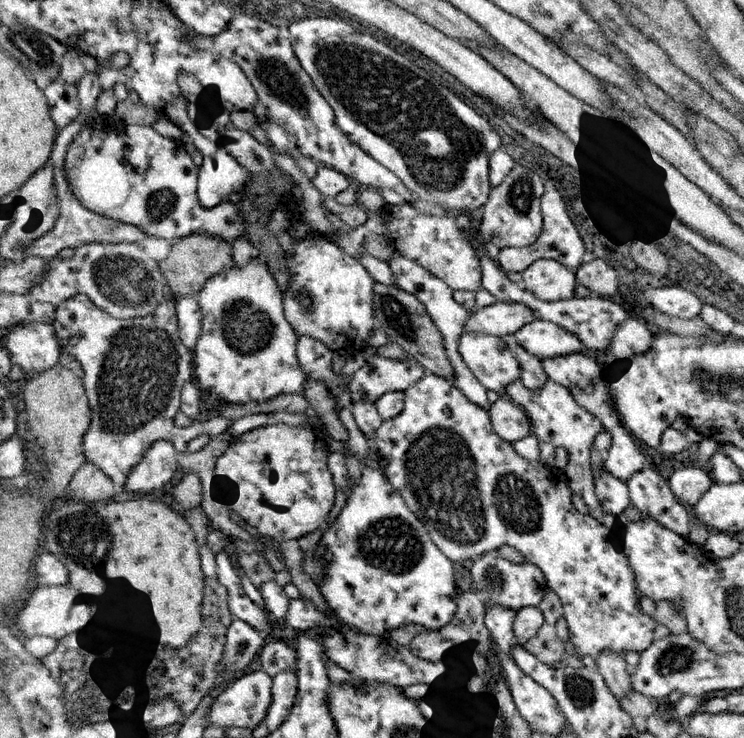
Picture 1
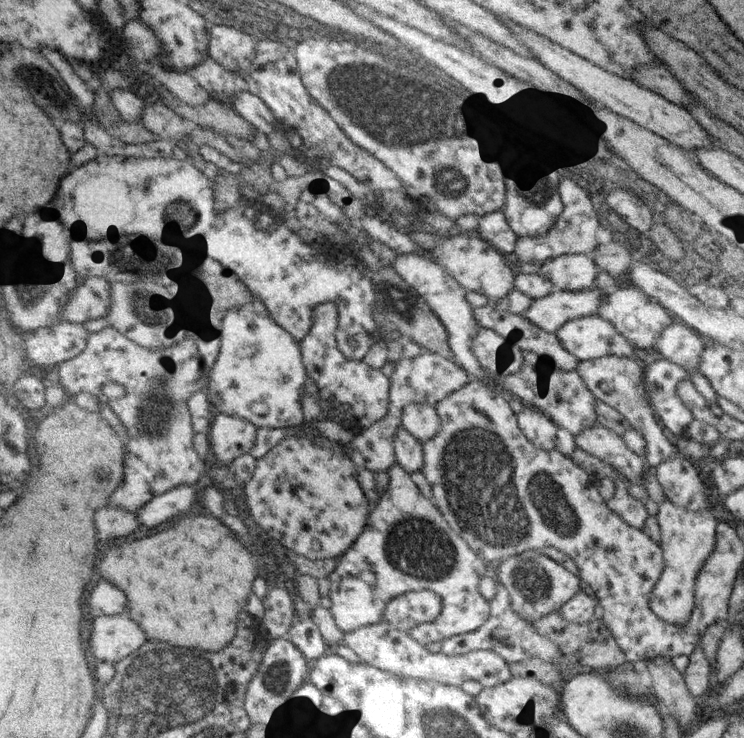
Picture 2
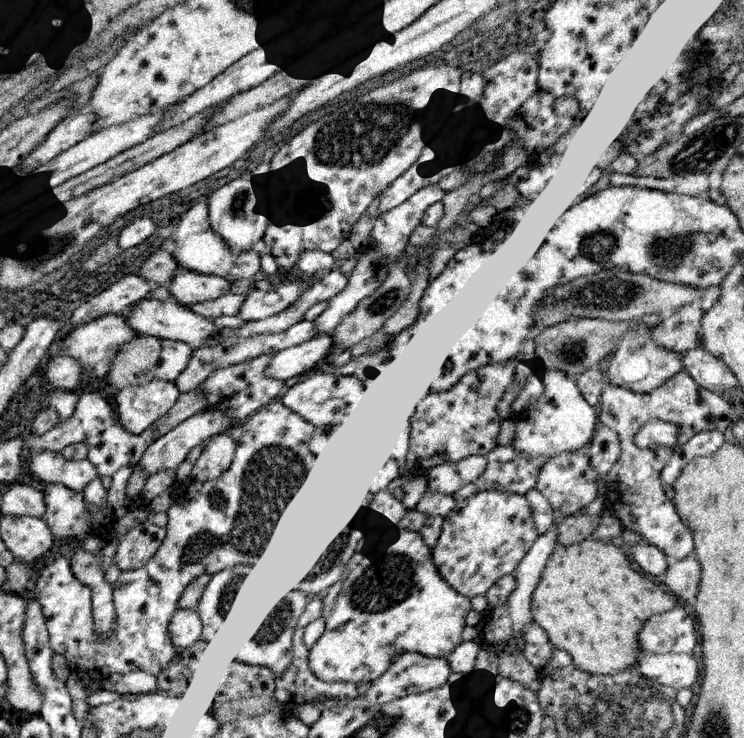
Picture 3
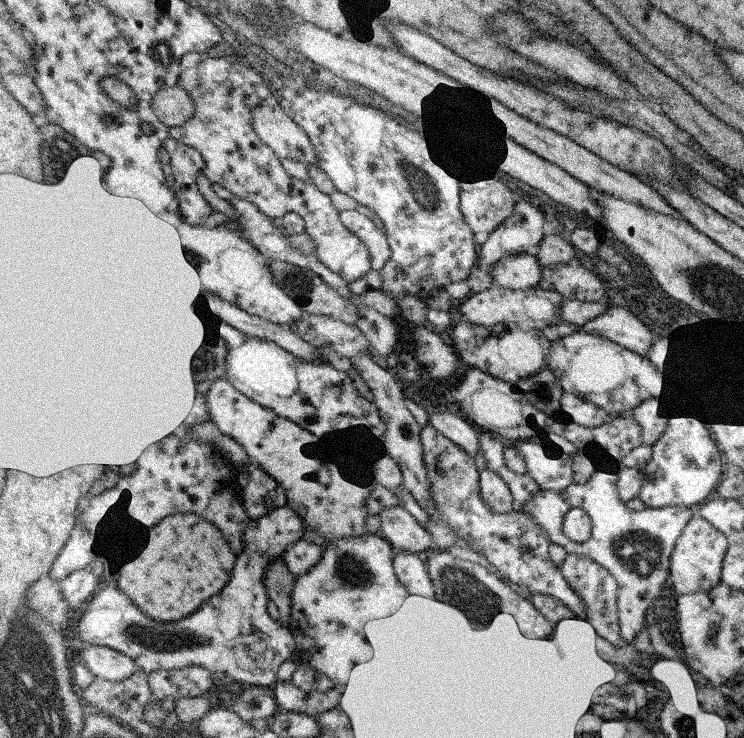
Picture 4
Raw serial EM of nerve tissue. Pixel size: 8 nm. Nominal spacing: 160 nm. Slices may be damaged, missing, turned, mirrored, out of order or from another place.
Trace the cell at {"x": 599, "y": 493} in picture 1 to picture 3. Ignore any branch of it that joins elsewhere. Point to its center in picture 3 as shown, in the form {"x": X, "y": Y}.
{"x": 166, "y": 453}

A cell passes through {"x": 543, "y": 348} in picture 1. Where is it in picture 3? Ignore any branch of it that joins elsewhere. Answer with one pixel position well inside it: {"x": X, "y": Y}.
{"x": 145, "y": 358}

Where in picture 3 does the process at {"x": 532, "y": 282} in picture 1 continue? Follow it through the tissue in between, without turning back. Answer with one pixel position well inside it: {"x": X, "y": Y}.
{"x": 188, "y": 289}

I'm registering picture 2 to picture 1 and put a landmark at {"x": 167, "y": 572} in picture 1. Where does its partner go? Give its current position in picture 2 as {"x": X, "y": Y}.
{"x": 206, "y": 593}

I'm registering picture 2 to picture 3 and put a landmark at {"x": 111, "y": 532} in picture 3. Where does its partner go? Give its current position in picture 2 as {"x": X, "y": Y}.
{"x": 658, "y": 508}

